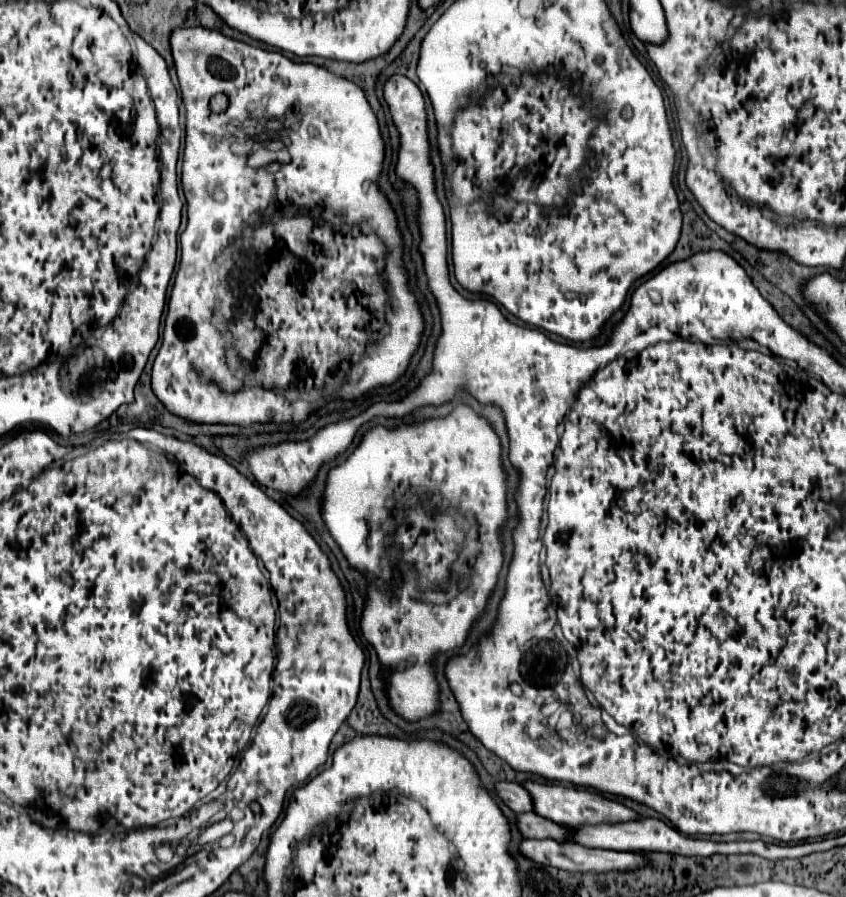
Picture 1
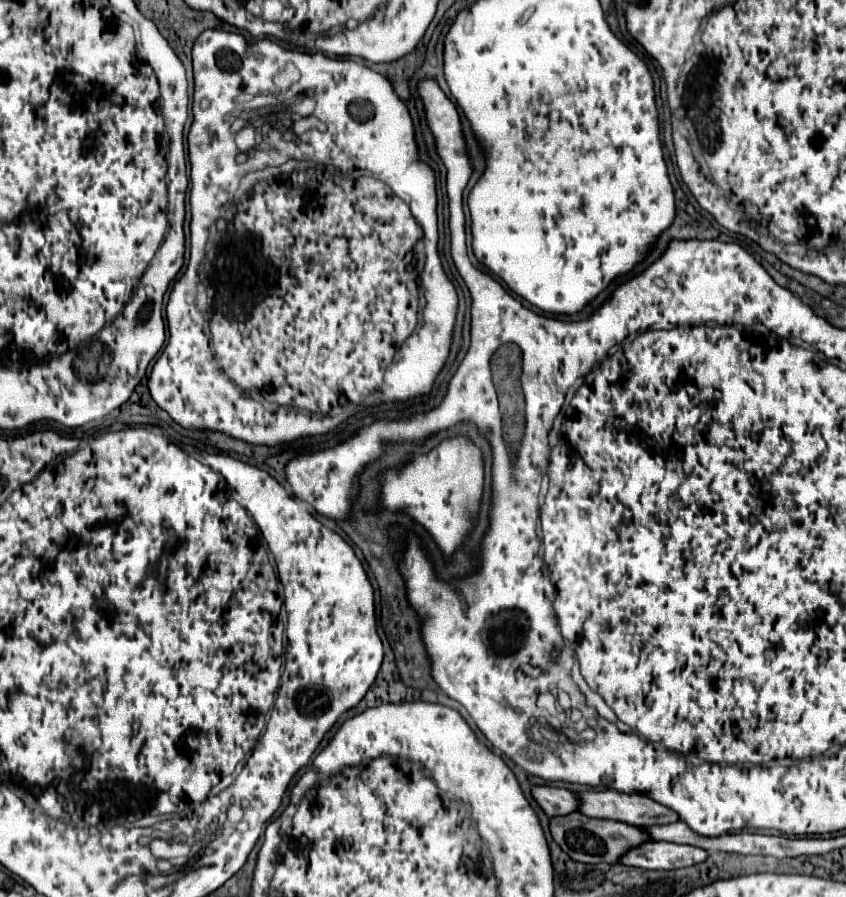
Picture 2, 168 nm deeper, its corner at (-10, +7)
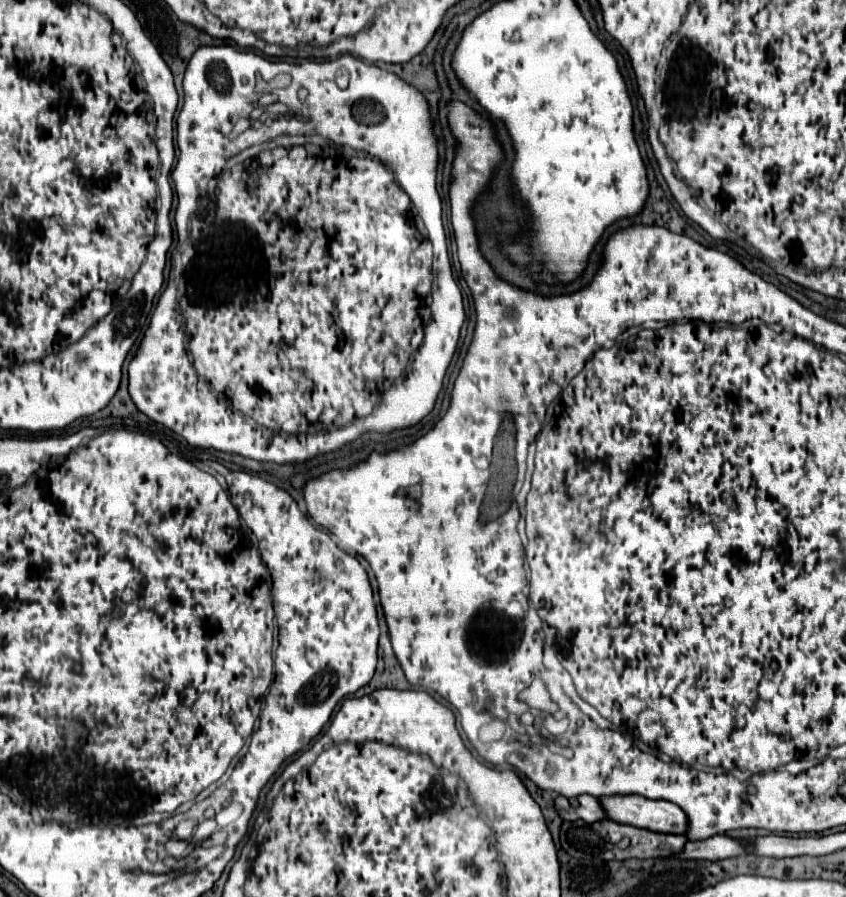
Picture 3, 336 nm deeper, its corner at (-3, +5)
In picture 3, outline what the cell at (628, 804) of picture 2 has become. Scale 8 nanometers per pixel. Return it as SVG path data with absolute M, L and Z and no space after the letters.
M610 795L600 797L606 819L650 829L656 833L684 833L686 815L670 801L652 801L642 795Z

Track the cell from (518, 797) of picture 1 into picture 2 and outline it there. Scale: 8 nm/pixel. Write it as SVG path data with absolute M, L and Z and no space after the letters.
M533 787L533 797L549 817L569 815L579 809L579 797L569 789L559 787Z

